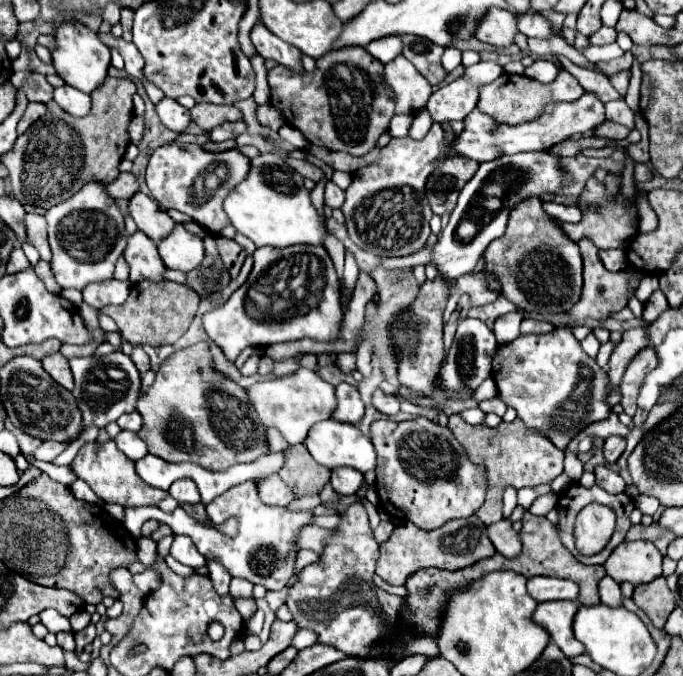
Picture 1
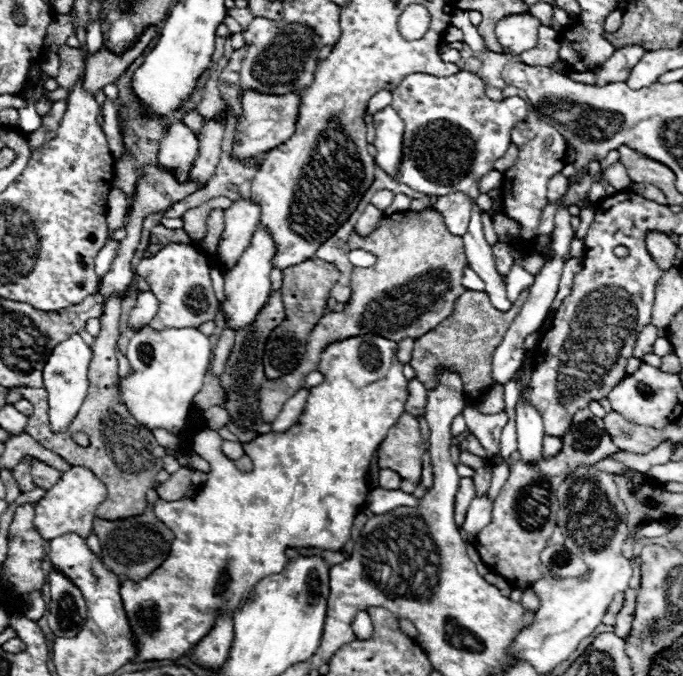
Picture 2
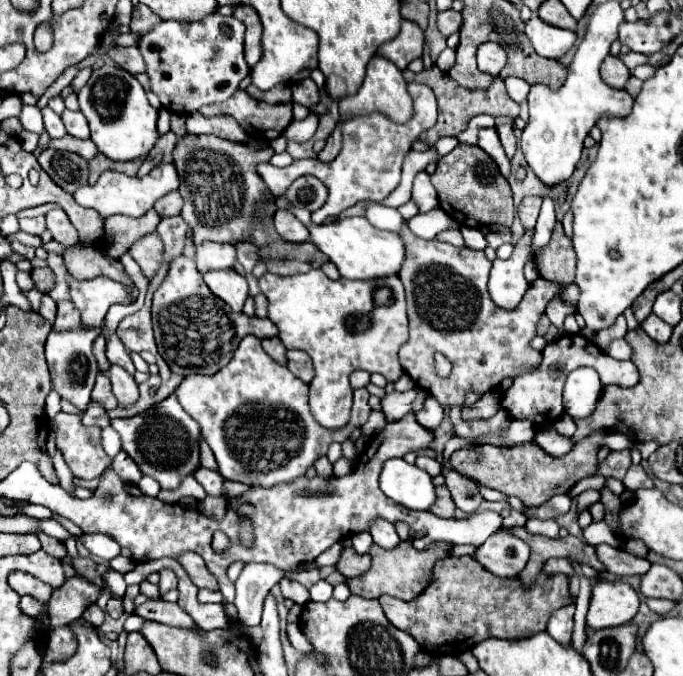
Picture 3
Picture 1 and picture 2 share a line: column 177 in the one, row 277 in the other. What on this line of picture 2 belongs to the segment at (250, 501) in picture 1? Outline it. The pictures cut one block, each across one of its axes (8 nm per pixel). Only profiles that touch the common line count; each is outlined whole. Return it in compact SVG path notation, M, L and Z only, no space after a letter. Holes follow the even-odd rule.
M514 262L512 270L510 270L510 274L508 274L506 298L514 302L514 300L518 298L518 294L522 292L522 288L532 286L532 284L534 284L534 276L532 276L532 274L528 274L528 272L526 272L526 270L520 266L520 262Z

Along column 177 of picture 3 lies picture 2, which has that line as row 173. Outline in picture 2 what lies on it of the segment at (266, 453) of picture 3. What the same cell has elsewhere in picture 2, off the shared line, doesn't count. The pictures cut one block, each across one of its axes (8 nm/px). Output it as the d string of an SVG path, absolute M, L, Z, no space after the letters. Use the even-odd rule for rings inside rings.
M392 106L374 114L374 130L376 130L376 164L386 170L390 176L396 178L396 166L400 162L402 152L402 134L404 134L404 120L396 114Z

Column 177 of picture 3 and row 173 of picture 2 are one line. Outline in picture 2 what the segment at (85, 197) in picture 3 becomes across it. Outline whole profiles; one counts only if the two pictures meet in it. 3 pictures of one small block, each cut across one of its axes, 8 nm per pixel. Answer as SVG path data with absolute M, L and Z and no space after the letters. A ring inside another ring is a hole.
M174 122L168 126L166 136L160 140L158 162L168 172L174 172L178 182L186 182L190 168L198 156L198 138L190 132L184 122Z

